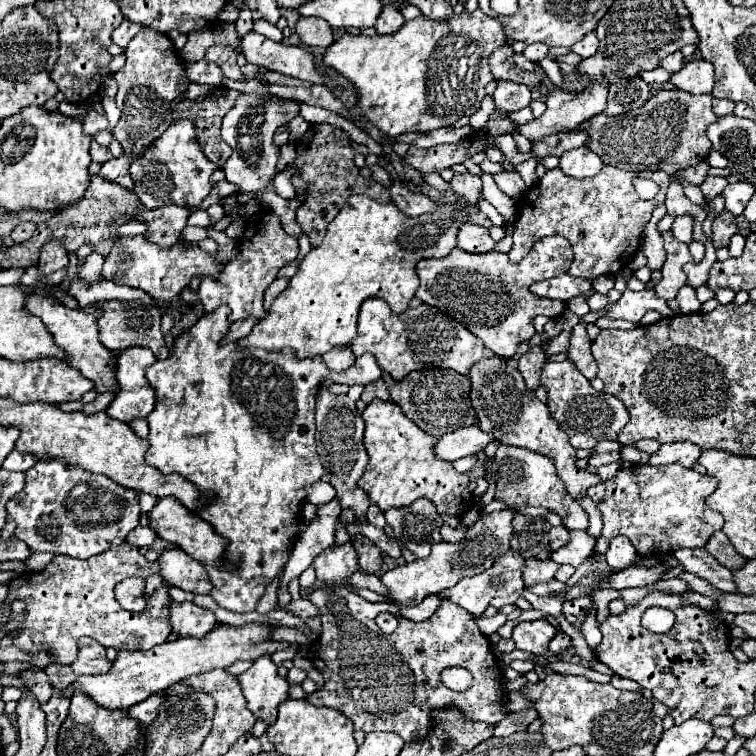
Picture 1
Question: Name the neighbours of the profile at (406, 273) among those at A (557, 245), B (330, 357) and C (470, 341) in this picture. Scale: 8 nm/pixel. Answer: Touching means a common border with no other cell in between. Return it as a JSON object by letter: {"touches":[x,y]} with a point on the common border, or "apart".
{"A":{"touches":[428,258]},"B":{"touches":[335,346]},"C":{"touches":[363,302]}}

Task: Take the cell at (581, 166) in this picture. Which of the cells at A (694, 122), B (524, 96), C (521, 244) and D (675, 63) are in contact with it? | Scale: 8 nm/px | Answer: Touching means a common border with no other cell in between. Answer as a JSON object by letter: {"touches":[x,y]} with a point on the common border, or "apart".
{"A":{"touches":[595,153]},"B":"apart","C":{"touches":[576,177]},"D":"apart"}

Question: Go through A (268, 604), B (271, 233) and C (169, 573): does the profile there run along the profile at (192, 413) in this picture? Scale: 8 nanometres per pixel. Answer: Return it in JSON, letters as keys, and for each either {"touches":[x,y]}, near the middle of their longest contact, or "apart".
{"A":{"touches":[265,588]},"B":{"touches":[226,306]},"C":{"touches":[209,578]}}

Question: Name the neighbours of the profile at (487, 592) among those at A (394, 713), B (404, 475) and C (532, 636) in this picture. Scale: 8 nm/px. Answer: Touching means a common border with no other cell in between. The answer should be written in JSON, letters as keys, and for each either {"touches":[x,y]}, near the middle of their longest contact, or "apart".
{"A":{"touches":[459,606]},"B":"apart","C":"apart"}

